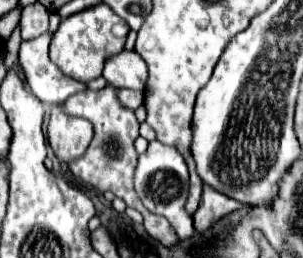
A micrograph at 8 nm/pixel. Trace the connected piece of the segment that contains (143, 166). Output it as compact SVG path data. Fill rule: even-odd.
M150 141L148 149L138 159L138 165L134 171L134 189L148 211L156 215L164 215L172 223L172 227L176 229L182 241L188 241L194 237L192 217L184 211L184 203L188 199L188 167L182 155L174 147L164 145L160 141Z

